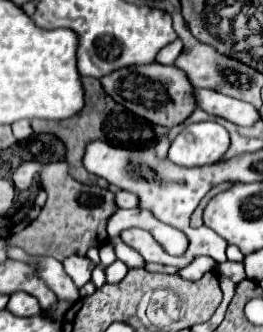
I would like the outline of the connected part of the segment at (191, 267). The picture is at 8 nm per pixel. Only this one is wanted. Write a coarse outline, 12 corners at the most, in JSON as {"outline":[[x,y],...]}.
{"outline":[[196,256],[178,270],[186,280],[198,280],[204,272],[214,270],[210,256]]}

